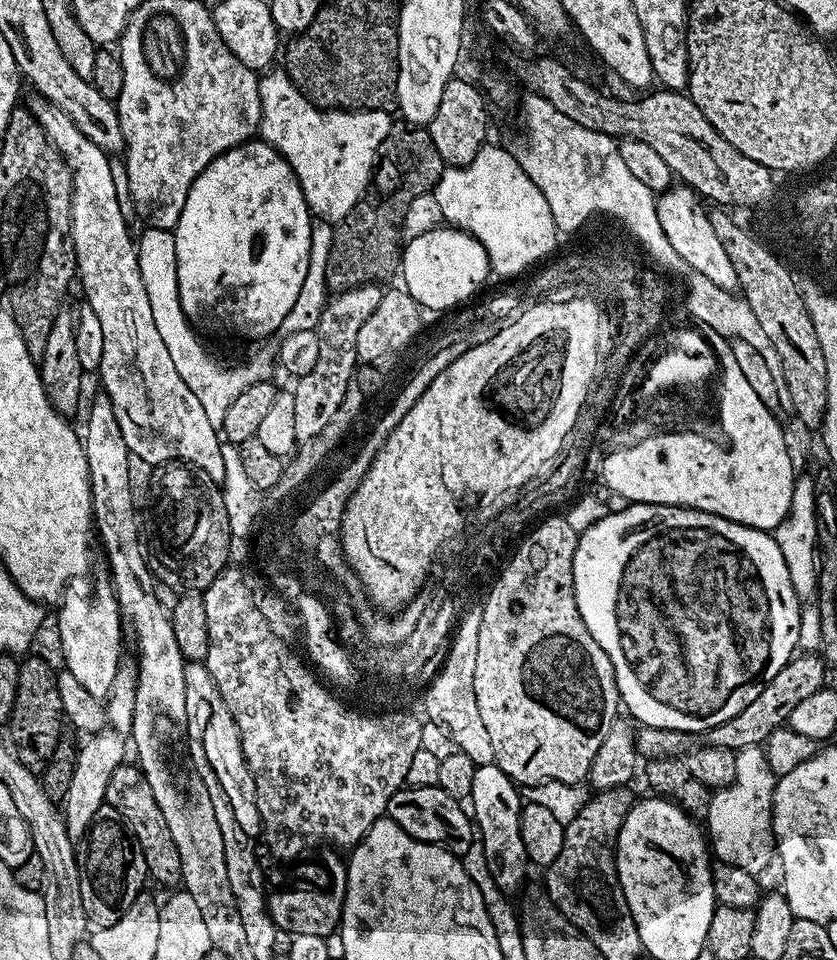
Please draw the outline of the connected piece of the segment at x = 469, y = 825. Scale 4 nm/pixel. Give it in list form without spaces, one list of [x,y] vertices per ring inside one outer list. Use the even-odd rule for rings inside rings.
[[[405,786],[394,794],[394,798],[390,798],[386,816],[415,840],[439,844],[448,852],[462,858],[474,843],[474,824],[469,813],[465,809],[463,812],[460,808],[463,808],[461,801],[450,798],[450,794],[446,794],[446,790],[439,786],[431,788]]]

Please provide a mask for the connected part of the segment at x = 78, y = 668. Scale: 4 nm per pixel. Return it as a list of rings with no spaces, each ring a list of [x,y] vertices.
[[[107,575],[96,580],[96,596],[88,604],[76,604],[72,612],[60,616],[60,648],[64,651],[63,667],[95,700],[103,701],[114,686],[114,674],[118,670],[120,653],[120,624],[122,628],[122,609],[116,600],[116,590]]]

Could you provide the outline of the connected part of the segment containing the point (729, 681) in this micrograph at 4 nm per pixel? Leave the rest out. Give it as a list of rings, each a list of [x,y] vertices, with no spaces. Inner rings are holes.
[[[632,502],[623,512],[608,513],[579,533],[572,573],[578,614],[582,614],[582,622],[586,622],[586,630],[590,630],[594,642],[598,642],[598,646],[606,650],[606,658],[610,658],[621,705],[625,709],[628,707],[627,715],[645,728],[665,728],[689,734],[707,732],[726,722],[726,718],[734,718],[738,710],[750,706],[750,702],[762,694],[766,682],[770,682],[770,678],[774,678],[774,674],[778,674],[797,651],[802,600],[790,582],[790,570],[786,570],[786,558],[782,558],[782,550],[778,550],[775,535],[763,528],[751,528],[696,508],[679,508],[677,504]]]

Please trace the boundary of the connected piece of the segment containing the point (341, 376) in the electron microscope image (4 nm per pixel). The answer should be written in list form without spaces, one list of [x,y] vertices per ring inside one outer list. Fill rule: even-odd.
[[[359,284],[356,288],[348,288],[345,292],[335,293],[328,305],[322,310],[322,318],[316,327],[318,334],[318,362],[314,362],[314,370],[310,374],[299,377],[296,386],[291,389],[294,396],[294,421],[297,445],[303,446],[311,442],[322,430],[326,430],[326,422],[338,414],[342,406],[347,387],[354,383],[352,375],[356,372],[358,361],[358,330],[378,302],[382,302],[385,289],[380,284]]]

